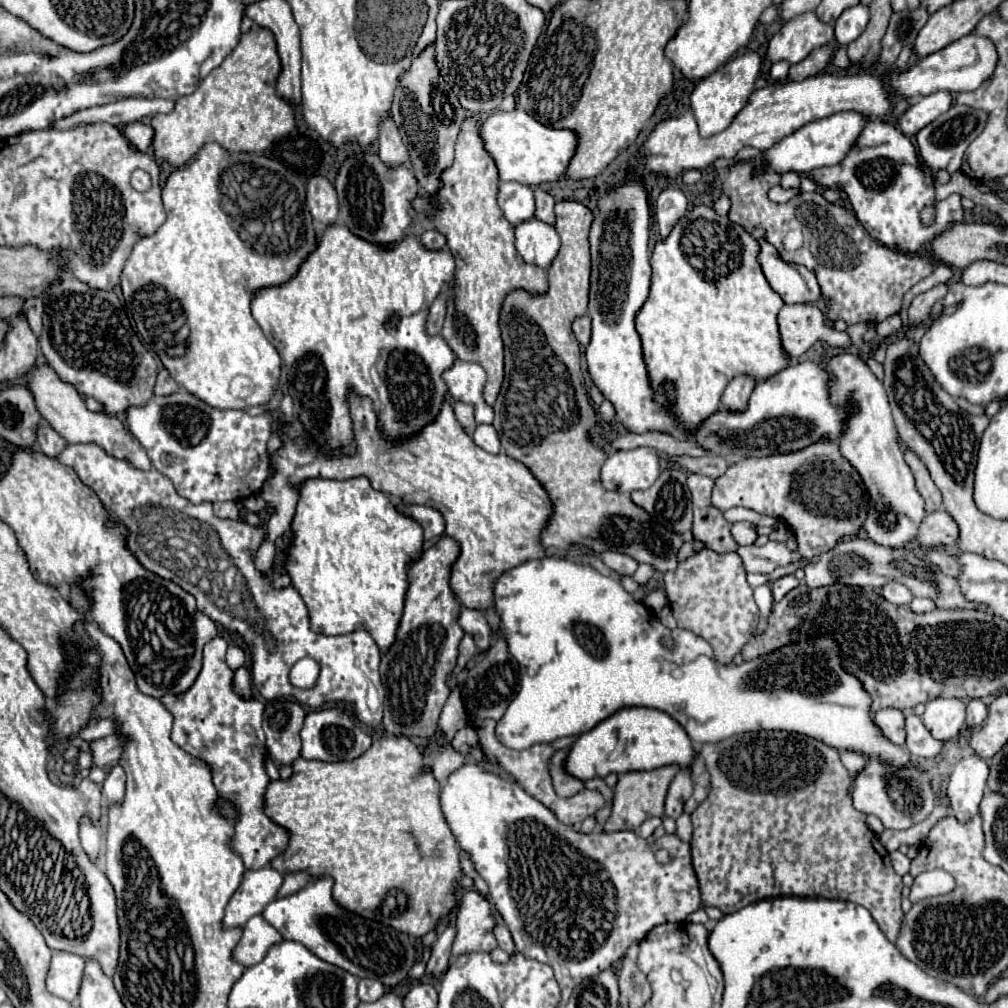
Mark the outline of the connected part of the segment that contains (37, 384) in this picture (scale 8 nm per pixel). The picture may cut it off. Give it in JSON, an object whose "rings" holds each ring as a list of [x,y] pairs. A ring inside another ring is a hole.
{"rings":[[[47,364],[33,368],[29,388],[37,400],[37,408],[39,408],[41,416],[45,416],[45,420],[53,426],[53,430],[57,434],[61,434],[69,444],[97,444],[109,456],[127,460],[137,470],[151,468],[151,460],[149,460],[147,452],[141,448],[139,440],[123,426],[123,422],[117,416],[109,416],[105,412],[89,412],[81,394],[71,384],[57,380],[57,374]]]}

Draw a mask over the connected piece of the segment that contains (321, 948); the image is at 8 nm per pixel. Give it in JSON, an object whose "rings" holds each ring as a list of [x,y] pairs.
{"rings":[[[323,878],[291,896],[277,898],[263,910],[263,918],[281,932],[285,940],[303,944],[321,960],[335,964],[357,978],[377,978],[385,986],[395,986],[401,982],[415,962],[415,948],[407,934],[395,928],[365,920],[337,902],[331,896],[333,878]]]}

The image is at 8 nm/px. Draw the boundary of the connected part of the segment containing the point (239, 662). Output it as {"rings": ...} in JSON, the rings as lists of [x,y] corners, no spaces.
{"rings":[[[229,646],[227,650],[227,666],[235,672],[237,668],[241,668],[245,664],[245,654],[239,646]]]}

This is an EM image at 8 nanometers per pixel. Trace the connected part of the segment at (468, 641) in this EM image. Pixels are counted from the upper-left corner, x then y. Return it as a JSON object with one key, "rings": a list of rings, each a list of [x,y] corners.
{"rings":[[[465,634],[465,638],[463,638],[461,644],[459,644],[459,660],[457,660],[457,664],[459,664],[461,668],[465,668],[465,664],[475,656],[475,652],[477,652],[477,648],[475,648],[473,638],[471,638],[469,634]]]}

